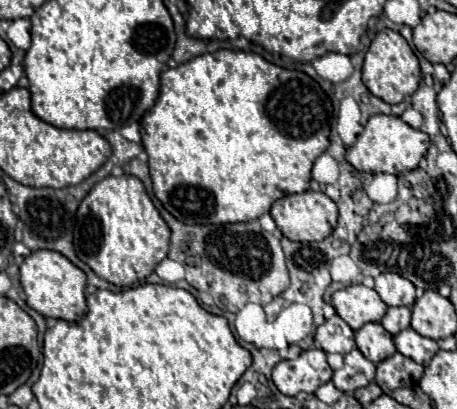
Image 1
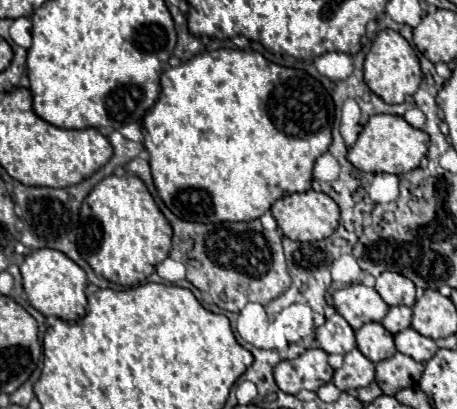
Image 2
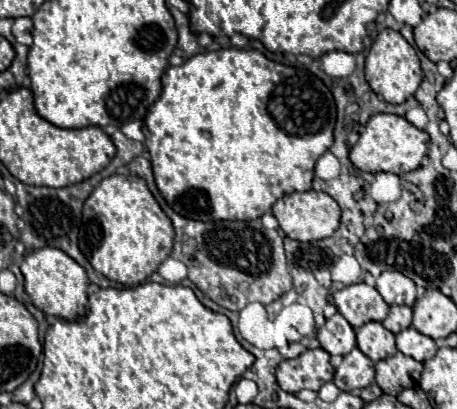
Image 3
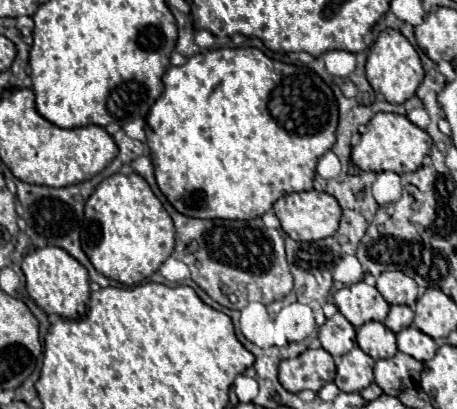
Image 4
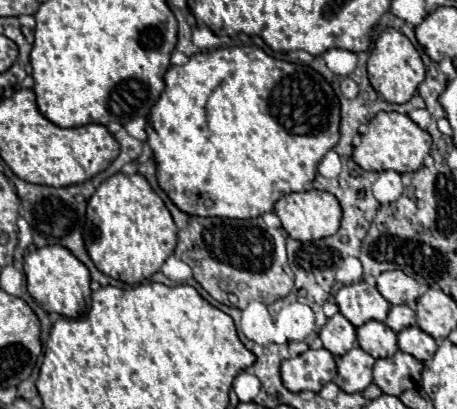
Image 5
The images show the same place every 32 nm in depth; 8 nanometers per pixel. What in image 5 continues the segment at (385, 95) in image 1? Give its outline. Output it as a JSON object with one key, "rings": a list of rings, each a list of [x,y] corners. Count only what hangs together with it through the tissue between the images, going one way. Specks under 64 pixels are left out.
{"rings":[[[386,28],[378,36],[378,40],[374,44],[374,50],[370,52],[370,58],[368,58],[368,76],[370,76],[372,88],[384,100],[394,102],[394,104],[404,104],[404,102],[408,102],[414,96],[416,88],[424,80],[426,68],[422,64],[420,52],[412,46],[412,42],[400,30]]]}

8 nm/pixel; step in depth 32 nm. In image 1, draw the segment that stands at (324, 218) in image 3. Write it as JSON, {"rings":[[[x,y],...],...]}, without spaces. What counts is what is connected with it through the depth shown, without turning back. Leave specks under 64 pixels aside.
{"rings":[[[306,190],[302,194],[288,194],[280,200],[276,200],[272,204],[270,214],[272,214],[274,222],[278,224],[278,228],[282,230],[282,234],[296,242],[324,240],[326,236],[332,234],[332,230],[336,228],[336,220],[338,220],[336,204],[324,192],[314,192],[314,190]]]}

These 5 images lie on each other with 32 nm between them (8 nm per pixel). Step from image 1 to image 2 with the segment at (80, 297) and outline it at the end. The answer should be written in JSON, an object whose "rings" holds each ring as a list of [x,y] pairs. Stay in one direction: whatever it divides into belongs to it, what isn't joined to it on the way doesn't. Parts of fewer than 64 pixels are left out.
{"rings":[[[40,248],[30,252],[20,264],[24,278],[24,290],[30,304],[44,316],[56,316],[62,320],[82,320],[86,314],[86,272],[72,262],[66,254],[52,248]]]}

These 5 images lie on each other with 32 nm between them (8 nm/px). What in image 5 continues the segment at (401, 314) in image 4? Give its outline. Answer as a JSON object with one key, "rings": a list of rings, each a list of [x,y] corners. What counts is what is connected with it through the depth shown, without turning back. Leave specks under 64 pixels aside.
{"rings":[[[400,304],[400,306],[392,306],[390,312],[388,312],[388,318],[386,318],[386,324],[394,330],[394,332],[400,332],[408,326],[416,326],[416,314],[410,306],[406,304]]]}

